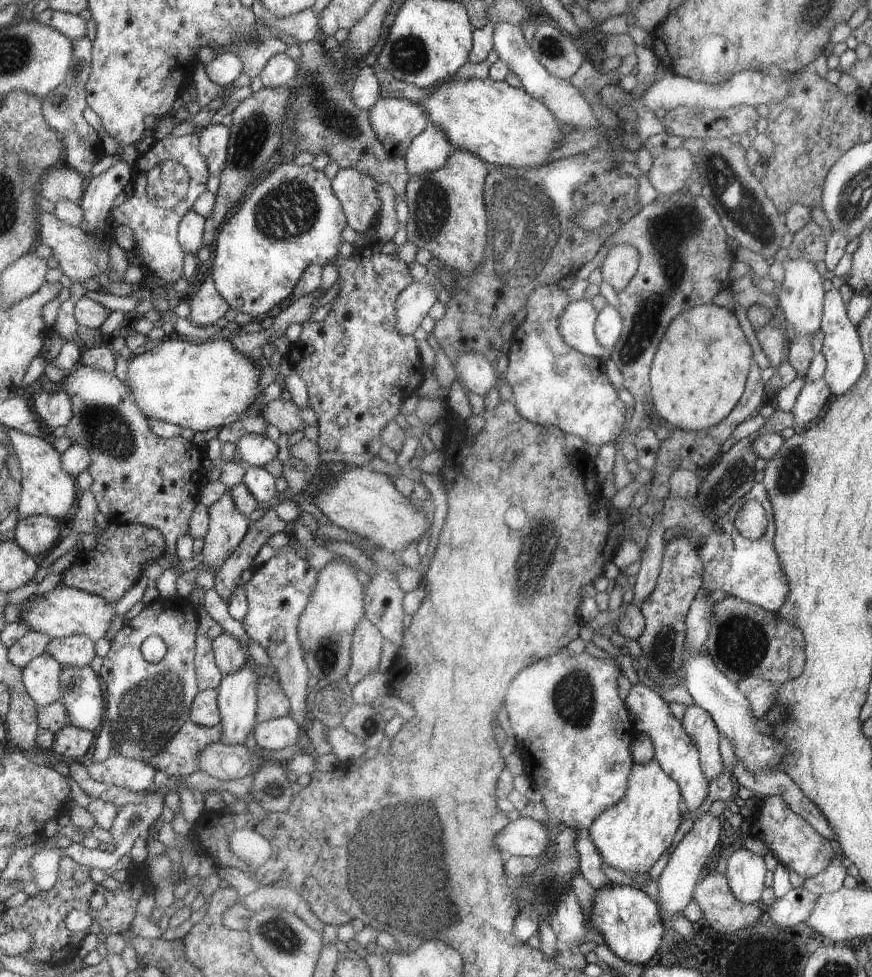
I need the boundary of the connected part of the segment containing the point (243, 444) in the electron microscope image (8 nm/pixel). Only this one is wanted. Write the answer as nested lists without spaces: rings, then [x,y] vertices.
[[[244,434],[235,445],[242,461],[255,467],[264,467],[278,456],[277,442],[267,435]]]

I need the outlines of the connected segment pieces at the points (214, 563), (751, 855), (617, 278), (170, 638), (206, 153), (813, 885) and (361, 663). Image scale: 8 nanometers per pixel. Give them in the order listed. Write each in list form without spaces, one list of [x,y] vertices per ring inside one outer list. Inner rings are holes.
[[[230,489],[208,508],[208,512],[209,527],[203,538],[204,558],[201,564],[216,574],[242,544],[244,534],[247,534],[251,526],[251,520],[236,510],[234,495],[230,494]]]
[[[743,846],[728,858],[725,875],[731,890],[740,902],[761,903],[760,898],[764,898],[764,890],[768,890],[768,858],[764,858],[764,854],[756,854],[756,850],[748,850]]]
[[[620,243],[613,245],[600,267],[603,282],[614,288],[616,293],[622,292],[635,277],[639,262],[640,251],[635,246]]]
[[[174,597],[170,599],[157,598],[145,605],[144,610],[130,620],[125,620],[122,629],[111,640],[111,647],[104,658],[104,665],[97,673],[104,683],[108,693],[107,717],[112,728],[112,738],[117,738],[114,752],[124,758],[136,759],[148,763],[150,758],[160,754],[164,746],[183,728],[188,721],[190,704],[194,704],[198,696],[196,684],[195,646],[196,646],[196,606],[187,598]],[[149,636],[158,636],[167,646],[166,656],[157,663],[144,660],[141,644]]]
[[[222,123],[209,124],[199,135],[199,151],[206,160],[210,176],[219,176],[224,170],[227,157],[230,129]]]
[[[838,852],[831,864],[827,866],[827,869],[822,870],[815,877],[806,878],[802,888],[805,888],[808,892],[813,892],[816,896],[832,894],[840,890],[847,877],[846,867],[843,864],[845,861],[842,857],[842,854]]]
[[[364,618],[355,632],[354,647],[351,649],[351,668],[344,678],[349,687],[377,671],[384,642],[380,631]]]

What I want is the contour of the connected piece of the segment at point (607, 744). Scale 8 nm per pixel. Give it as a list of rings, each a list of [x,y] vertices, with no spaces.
[[[559,650],[554,656],[534,661],[521,670],[508,689],[506,712],[516,740],[522,744],[525,774],[531,779],[532,788],[542,794],[544,808],[577,832],[588,829],[604,810],[623,800],[635,766],[631,745],[639,732],[632,728],[633,719],[626,710],[626,702],[618,698],[618,672],[622,674],[612,658],[592,658],[585,650],[576,654]]]

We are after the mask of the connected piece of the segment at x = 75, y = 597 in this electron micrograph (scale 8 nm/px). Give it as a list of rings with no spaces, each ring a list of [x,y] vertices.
[[[58,584],[54,590],[45,592],[34,598],[32,602],[24,603],[19,620],[26,624],[30,631],[48,634],[50,638],[66,638],[71,635],[84,635],[97,641],[105,638],[115,615],[112,605],[101,595],[93,595],[69,586]]]

